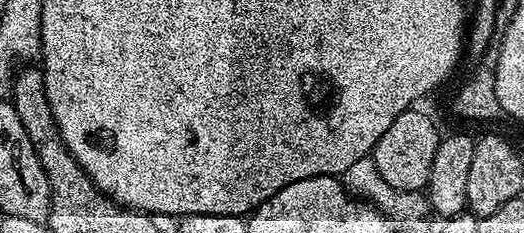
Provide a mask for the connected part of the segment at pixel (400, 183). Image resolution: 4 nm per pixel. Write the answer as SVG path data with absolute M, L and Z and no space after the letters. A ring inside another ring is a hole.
M410 110L399 114L395 122L391 122L387 134L379 138L372 150L371 159L379 170L383 182L396 192L421 192L425 190L431 178L432 162L443 139L443 132L437 129L437 124L425 112Z

